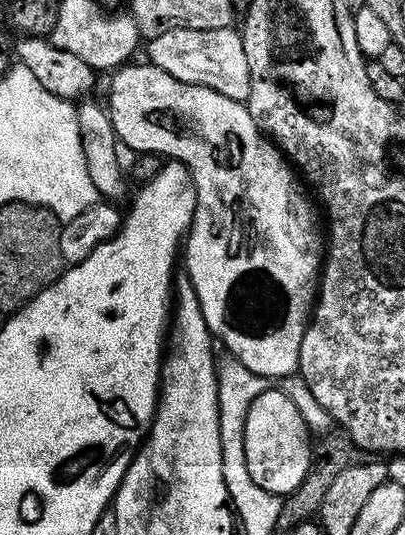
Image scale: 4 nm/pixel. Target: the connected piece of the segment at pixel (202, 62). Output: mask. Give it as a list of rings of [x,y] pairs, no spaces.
[[[232,26],[200,31],[187,27],[171,29],[161,37],[148,40],[148,62],[161,71],[166,71],[179,81],[194,83],[215,89],[223,97],[248,100],[251,77],[247,53],[240,34]]]

